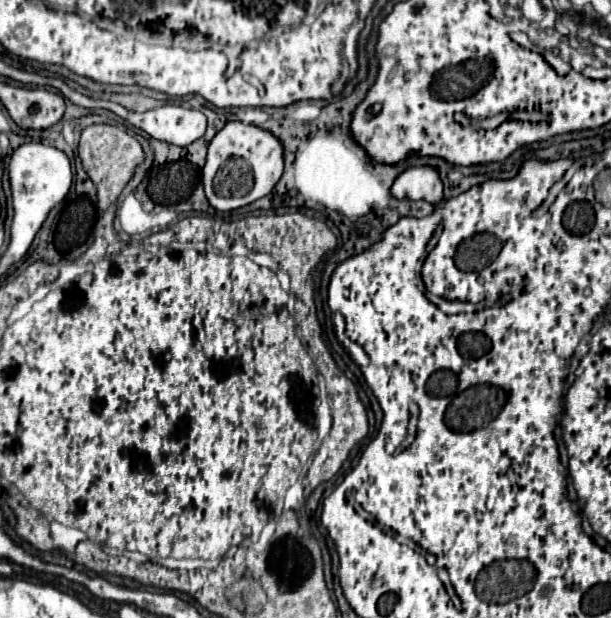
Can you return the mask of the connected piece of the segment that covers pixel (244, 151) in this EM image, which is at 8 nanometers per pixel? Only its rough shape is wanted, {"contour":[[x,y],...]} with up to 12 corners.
{"contour":[[226,122],[202,168],[226,212],[266,196],[284,170],[270,132]]}

